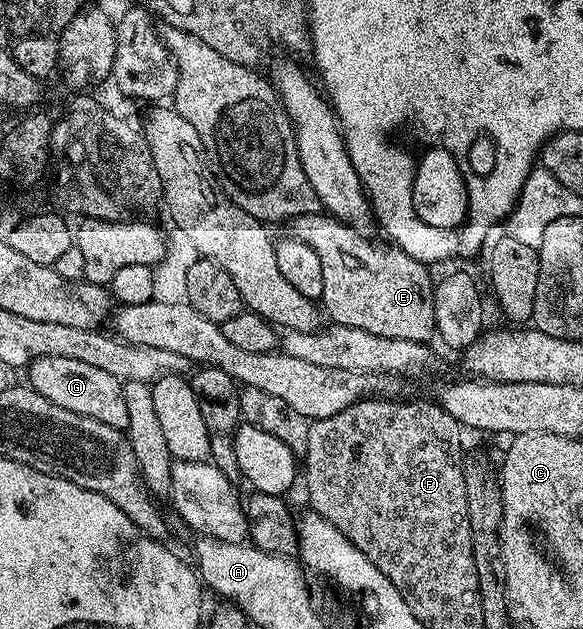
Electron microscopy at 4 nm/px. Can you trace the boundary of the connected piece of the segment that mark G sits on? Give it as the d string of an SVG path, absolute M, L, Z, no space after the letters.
M37 358L31 361L25 375L29 379L29 387L41 398L49 398L53 406L61 406L61 410L73 410L73 414L85 414L85 418L97 418L97 422L105 422L105 426L126 429L129 414L125 407L125 398L121 394L121 381L113 378L105 370L97 370L97 366L89 366L85 362L77 362L74 358Z

